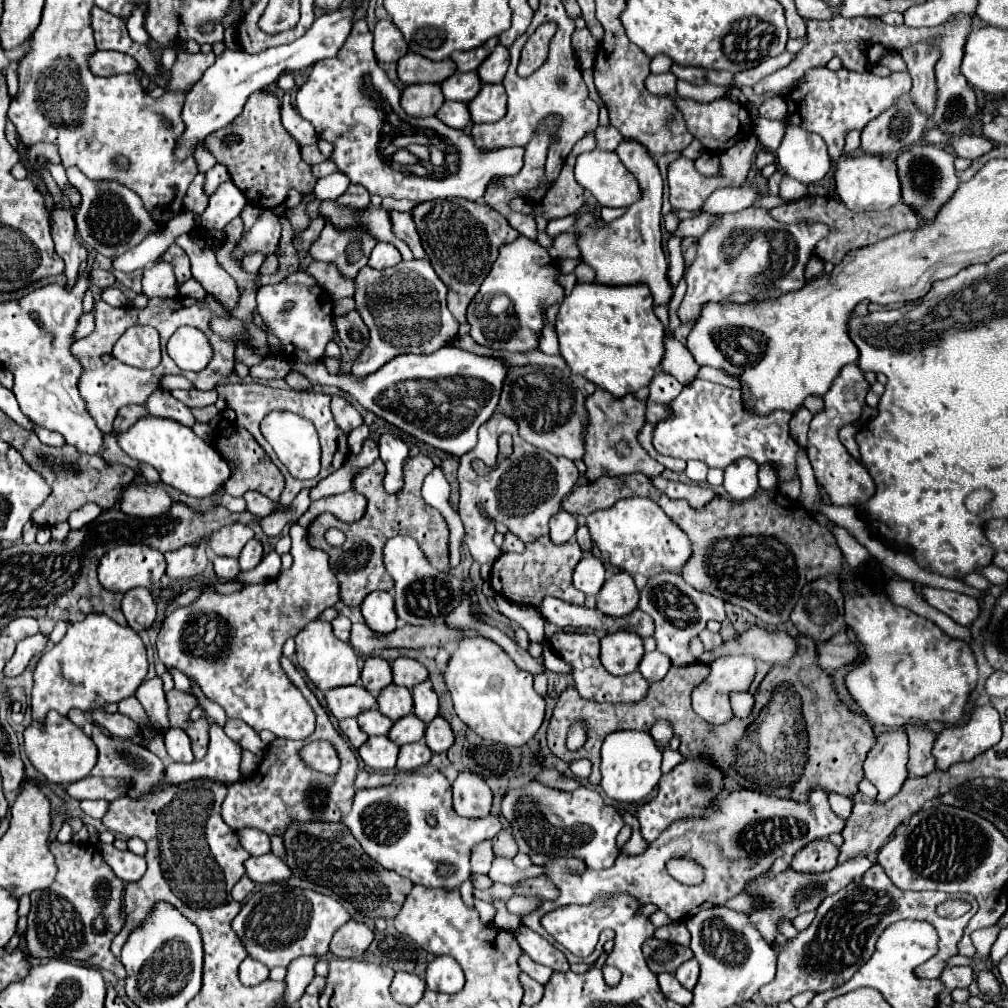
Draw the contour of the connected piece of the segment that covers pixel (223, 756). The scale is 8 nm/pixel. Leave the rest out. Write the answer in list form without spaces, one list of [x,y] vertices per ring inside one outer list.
[[[210,722],[210,746],[208,754],[200,762],[192,764],[166,764],[166,782],[180,784],[194,778],[210,778],[222,784],[232,784],[240,778],[242,748],[234,744],[216,722]]]

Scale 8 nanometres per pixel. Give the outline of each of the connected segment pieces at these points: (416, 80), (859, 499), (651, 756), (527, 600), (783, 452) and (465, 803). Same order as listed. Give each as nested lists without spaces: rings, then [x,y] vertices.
[[[408,52],[398,60],[398,78],[404,84],[422,84],[422,82],[440,84],[446,78],[450,78],[454,72],[456,64],[452,58],[432,62],[416,52]]]
[[[858,364],[844,366],[844,370],[840,370],[840,374],[836,376],[832,388],[822,398],[824,406],[826,406],[824,412],[814,416],[814,420],[810,422],[808,448],[806,448],[808,460],[814,468],[818,484],[824,488],[824,492],[830,496],[832,504],[836,504],[836,506],[862,506],[876,492],[872,476],[866,472],[866,468],[862,468],[862,464],[858,460],[854,460],[846,452],[846,446],[838,440],[838,428],[852,424],[862,416],[862,410],[866,406],[868,388],[870,388],[870,384],[866,382],[864,372],[860,370]]]
[[[612,732],[602,744],[602,790],[616,802],[642,802],[658,784],[662,752],[648,732]]]
[[[540,536],[534,542],[528,542],[522,554],[504,552],[492,568],[490,584],[494,592],[522,606],[536,606],[544,596],[554,596],[570,604],[584,604],[584,594],[578,592],[572,584],[572,572],[580,560],[582,560],[582,550],[576,542],[566,542],[556,546],[552,544],[550,536]]]
[[[694,380],[684,386],[684,390],[666,406],[670,410],[668,418],[658,422],[654,430],[654,448],[662,456],[700,460],[710,468],[728,468],[738,458],[752,458],[760,466],[768,464],[778,474],[778,484],[782,480],[796,480],[798,466],[796,458],[800,446],[794,442],[788,430],[790,414],[772,412],[770,416],[754,416],[744,410],[740,390],[732,390],[714,382]]]
[[[460,772],[452,784],[452,792],[454,792],[454,810],[460,816],[484,818],[490,814],[492,790],[480,776],[472,772]]]

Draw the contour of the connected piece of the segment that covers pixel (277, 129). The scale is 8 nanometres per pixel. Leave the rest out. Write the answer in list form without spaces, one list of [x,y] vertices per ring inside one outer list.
[[[254,92],[246,102],[242,114],[226,128],[212,132],[206,138],[206,148],[214,158],[224,164],[234,180],[234,184],[244,192],[244,196],[258,208],[274,208],[286,200],[290,188],[302,194],[312,192],[316,178],[310,166],[300,158],[298,142],[284,130],[280,122],[278,98],[266,92]]]

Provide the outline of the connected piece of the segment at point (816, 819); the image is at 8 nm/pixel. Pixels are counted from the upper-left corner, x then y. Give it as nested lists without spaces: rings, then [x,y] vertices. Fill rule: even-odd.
[[[742,788],[732,792],[728,798],[720,800],[706,814],[706,818],[686,818],[686,820],[674,822],[648,846],[644,854],[630,856],[620,852],[618,860],[606,870],[582,870],[582,866],[576,866],[578,874],[570,874],[570,870],[566,870],[570,868],[570,864],[562,862],[562,858],[550,860],[550,864],[544,864],[544,876],[552,880],[554,886],[558,888],[558,898],[552,902],[542,902],[537,910],[530,912],[530,916],[526,916],[522,924],[542,934],[542,937],[564,953],[570,964],[574,962],[592,964],[602,954],[602,946],[605,942],[614,939],[614,931],[611,929],[602,931],[594,952],[588,958],[578,958],[552,940],[552,936],[540,926],[542,916],[562,904],[592,902],[598,894],[628,890],[640,902],[656,904],[662,912],[666,912],[674,920],[688,918],[688,916],[694,916],[700,908],[722,906],[728,898],[734,898],[736,894],[740,894],[748,880],[766,872],[778,856],[792,856],[804,844],[816,838],[828,838],[832,832],[842,832],[844,824],[846,822],[836,812],[832,812],[826,798],[826,790],[822,788],[810,790],[808,804]],[[682,856],[690,856],[694,862],[698,862],[704,868],[706,880],[702,884],[684,886],[668,874],[666,862],[670,858],[682,858]]]

